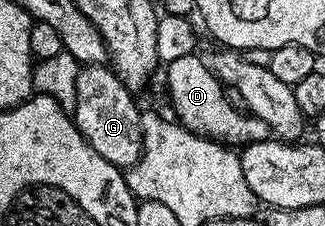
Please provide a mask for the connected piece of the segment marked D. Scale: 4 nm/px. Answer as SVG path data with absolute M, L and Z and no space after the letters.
M195 52L167 62L166 85L174 109L173 116L191 133L211 140L223 141L234 147L245 147L252 142L273 138L268 123L249 112L236 109L228 103L225 86L211 71L209 64Z

